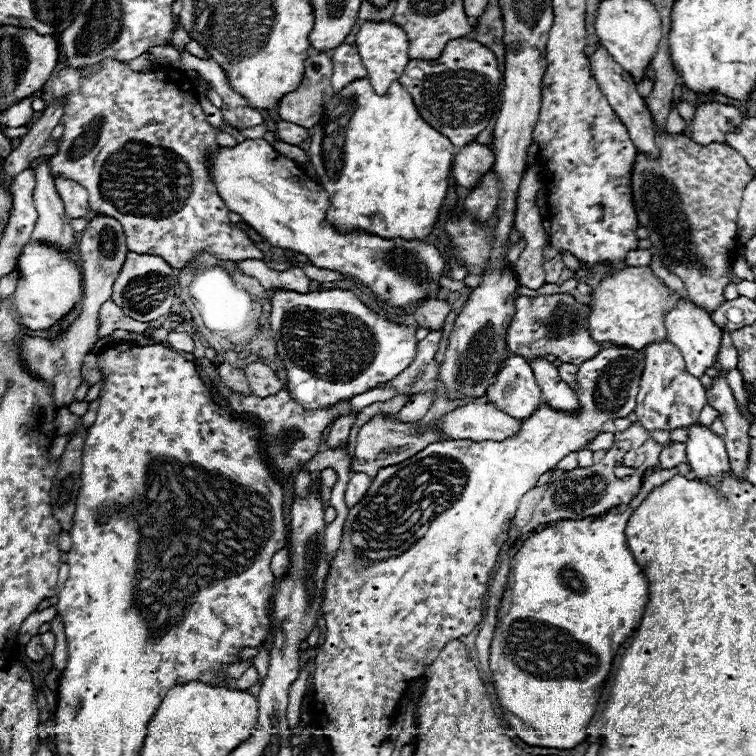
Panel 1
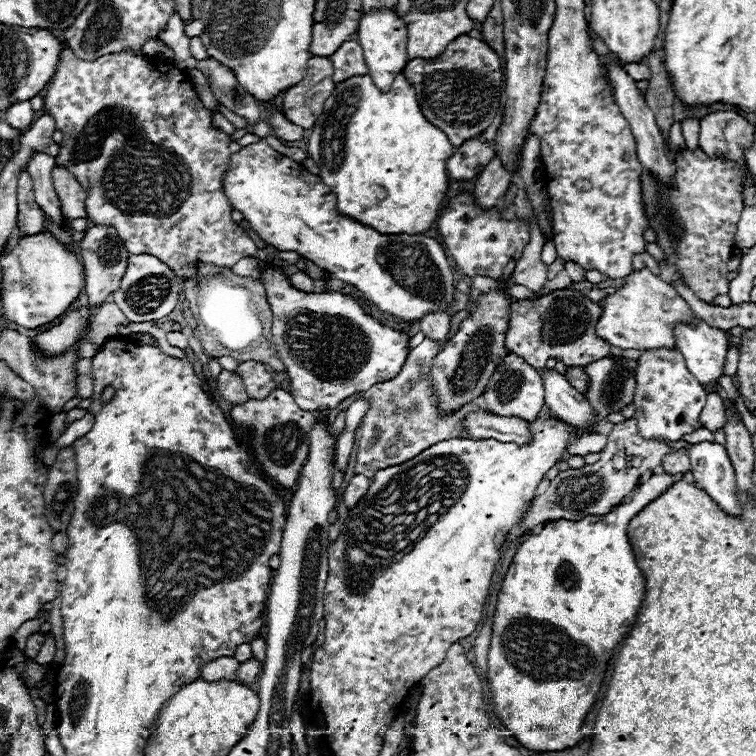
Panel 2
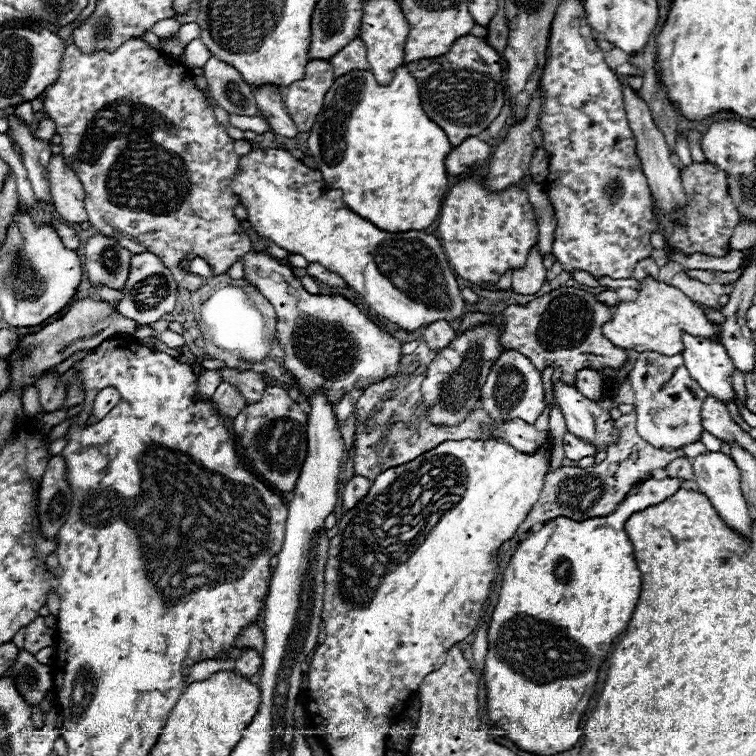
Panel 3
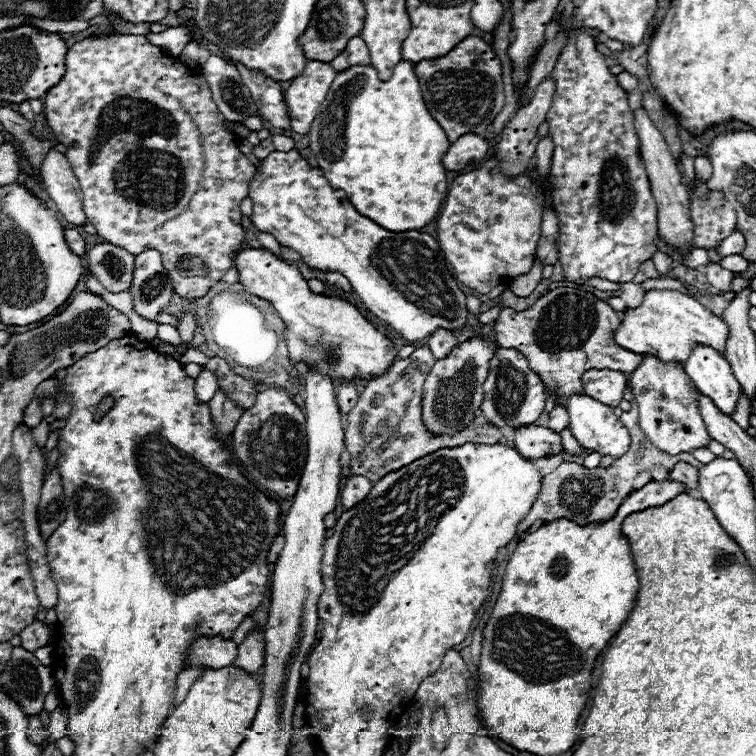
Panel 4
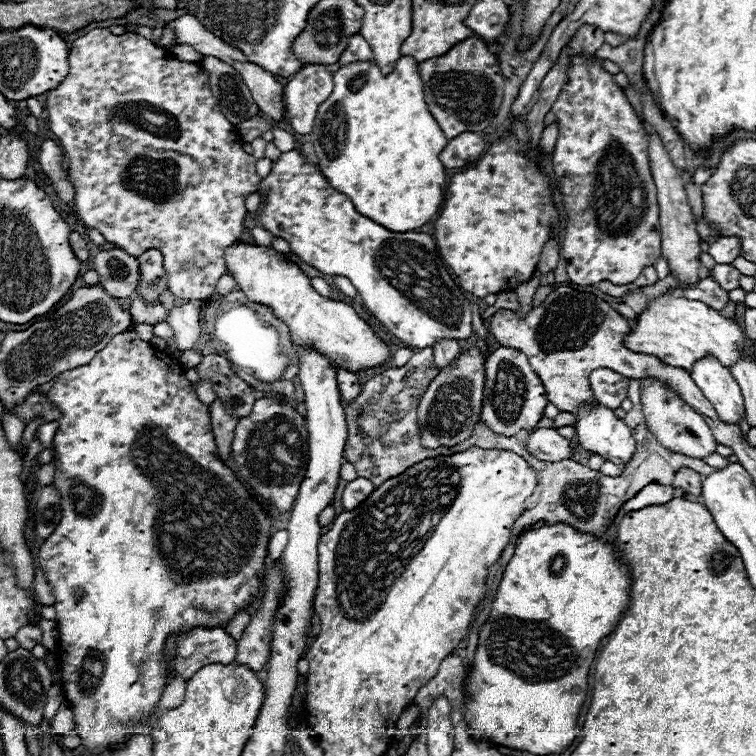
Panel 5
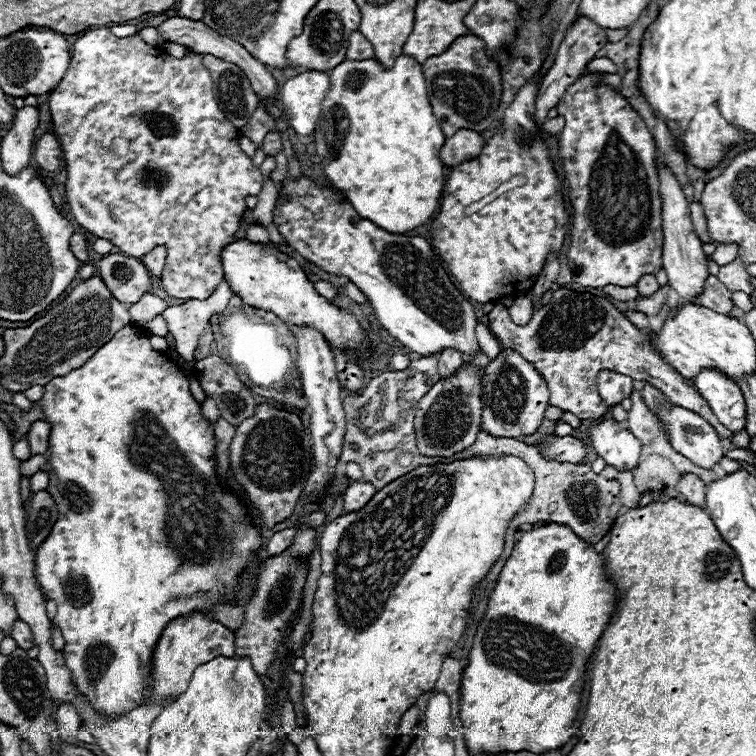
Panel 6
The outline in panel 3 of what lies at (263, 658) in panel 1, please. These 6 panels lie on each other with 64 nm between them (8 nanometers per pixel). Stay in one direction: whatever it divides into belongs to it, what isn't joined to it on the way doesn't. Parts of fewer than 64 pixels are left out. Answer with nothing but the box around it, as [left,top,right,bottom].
[236,624,264,654]

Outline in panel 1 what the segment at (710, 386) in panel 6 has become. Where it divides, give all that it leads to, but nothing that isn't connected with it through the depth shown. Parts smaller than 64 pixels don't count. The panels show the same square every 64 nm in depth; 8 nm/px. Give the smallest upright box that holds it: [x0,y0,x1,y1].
[664,298,722,378]

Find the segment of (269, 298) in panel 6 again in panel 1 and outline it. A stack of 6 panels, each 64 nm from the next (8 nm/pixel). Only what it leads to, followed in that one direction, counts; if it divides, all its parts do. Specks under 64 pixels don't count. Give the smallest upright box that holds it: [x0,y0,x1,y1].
[270,290,416,408]

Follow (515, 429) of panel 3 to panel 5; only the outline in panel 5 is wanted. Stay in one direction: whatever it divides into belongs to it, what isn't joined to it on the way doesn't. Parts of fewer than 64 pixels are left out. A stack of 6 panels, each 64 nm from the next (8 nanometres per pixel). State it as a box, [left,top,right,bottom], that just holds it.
[526,428,574,462]

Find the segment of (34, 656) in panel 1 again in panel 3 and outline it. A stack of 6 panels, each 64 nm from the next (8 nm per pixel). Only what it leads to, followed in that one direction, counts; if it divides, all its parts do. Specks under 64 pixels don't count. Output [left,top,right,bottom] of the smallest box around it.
[24,616,58,654]

